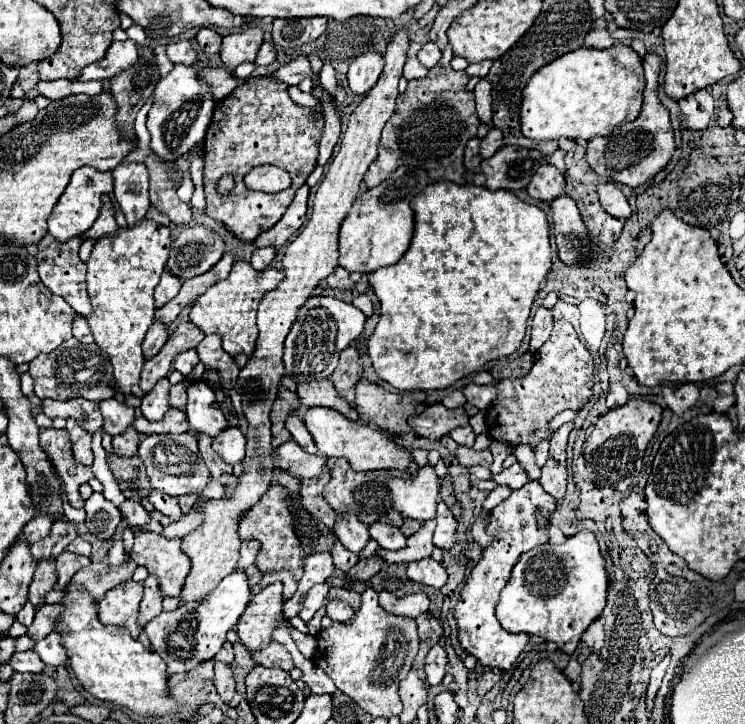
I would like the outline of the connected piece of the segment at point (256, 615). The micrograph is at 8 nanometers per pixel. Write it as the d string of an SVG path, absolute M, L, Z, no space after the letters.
M279 581L253 595L243 617L237 623L239 641L249 651L261 651L271 643L271 633L283 617L283 585Z

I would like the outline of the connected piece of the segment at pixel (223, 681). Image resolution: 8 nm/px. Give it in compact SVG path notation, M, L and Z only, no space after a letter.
M215 663L213 683L215 683L217 693L219 693L219 697L223 699L223 703L229 705L229 701L231 701L233 695L235 695L235 681L233 681L233 673L231 673L229 665L225 665L225 663Z

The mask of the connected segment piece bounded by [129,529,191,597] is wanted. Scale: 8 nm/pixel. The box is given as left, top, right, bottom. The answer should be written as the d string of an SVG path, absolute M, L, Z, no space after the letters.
M139 529L135 531L135 545L129 557L157 577L163 597L179 597L191 565L181 551L181 539L167 539L161 533Z

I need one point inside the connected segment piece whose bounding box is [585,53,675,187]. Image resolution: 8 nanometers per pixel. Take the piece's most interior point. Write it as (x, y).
(635, 152)

